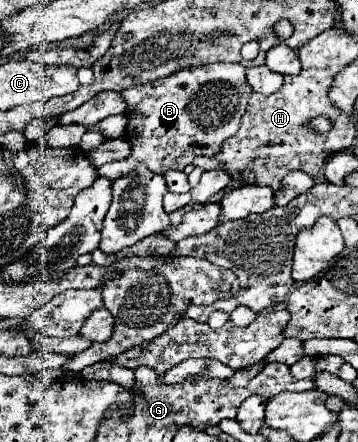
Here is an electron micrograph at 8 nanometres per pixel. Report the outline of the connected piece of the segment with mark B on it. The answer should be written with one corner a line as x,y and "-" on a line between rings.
206,64
206,66
194,66
184,68
182,72
176,72
174,76
168,76
166,80
154,80
154,84
138,84
138,88
128,88
122,92
122,98
126,100
126,140
130,140
132,152
128,158
112,164
104,164
98,168
98,174
116,180
130,172
134,172
134,166
144,164
150,172
166,174
168,170
184,170
186,164
192,164
200,156
214,158
224,140
234,136
240,128
240,120
246,112
248,98
252,94
252,88
246,82
246,68
242,64

